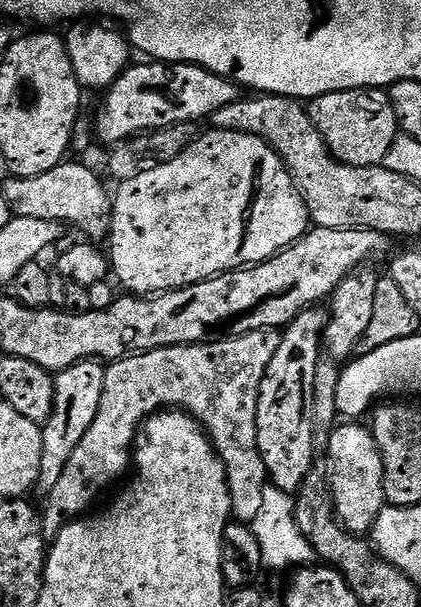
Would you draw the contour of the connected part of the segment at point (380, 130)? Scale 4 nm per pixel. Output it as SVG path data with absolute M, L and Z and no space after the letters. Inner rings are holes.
M346 89L310 98L306 111L335 160L353 167L383 165L401 133L390 96L383 89Z

